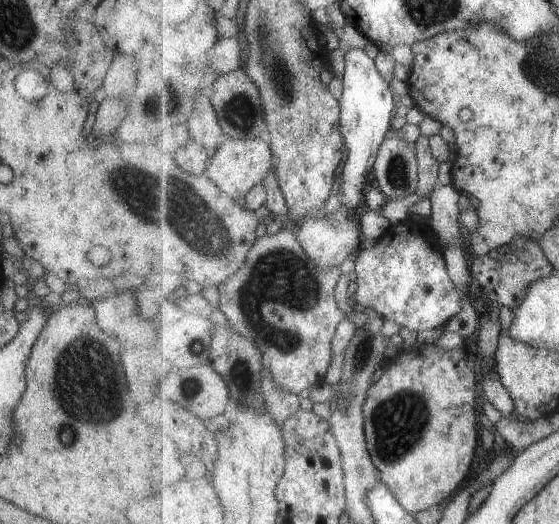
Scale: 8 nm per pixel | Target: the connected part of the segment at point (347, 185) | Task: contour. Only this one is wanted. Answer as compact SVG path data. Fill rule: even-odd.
M352 48L346 54L346 71L345 71L345 90L341 98L342 101L342 133L346 140L346 146L349 150L348 161L343 170L341 182L342 208L347 208L353 216L359 217L362 208L365 206L367 191L375 183L373 180L374 166L378 161L379 153L383 143L390 135L394 133L393 119L401 99L393 92L391 84L383 78L383 74L377 68L377 62L371 58L362 48Z

